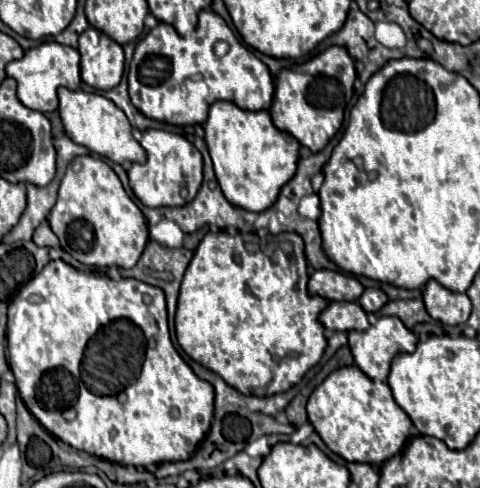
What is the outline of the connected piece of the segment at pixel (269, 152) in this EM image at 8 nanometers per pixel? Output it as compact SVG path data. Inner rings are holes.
M214 102L203 124L218 184L230 204L250 212L262 212L276 202L280 188L294 176L300 144L280 132L266 110L248 112L232 102Z

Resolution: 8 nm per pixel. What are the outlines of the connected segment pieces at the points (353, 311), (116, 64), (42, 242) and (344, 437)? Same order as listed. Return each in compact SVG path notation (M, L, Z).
M330 302L320 314L320 322L324 328L336 332L362 332L364 328L370 328L366 312L356 302Z
M88 28L78 40L82 80L96 90L112 90L124 74L122 46L110 40L104 32Z
M46 222L36 228L34 244L36 246L48 246L48 248L56 248L58 246L58 238L56 238L56 234L52 232L52 228Z
M356 366L334 370L308 398L308 420L324 444L348 462L382 464L402 450L410 436L412 420L394 402L388 384L370 380Z

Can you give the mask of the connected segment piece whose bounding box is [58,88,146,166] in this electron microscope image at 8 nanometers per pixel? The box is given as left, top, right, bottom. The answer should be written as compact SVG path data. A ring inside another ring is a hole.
M58 88L58 112L64 124L64 132L70 140L76 140L76 144L90 148L94 154L100 154L116 164L132 164L132 162L144 162L146 152L144 148L134 140L132 126L126 118L126 114L108 98L96 94L96 92L84 92L84 90L68 90Z

